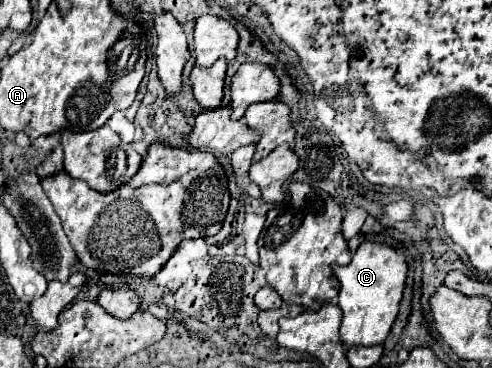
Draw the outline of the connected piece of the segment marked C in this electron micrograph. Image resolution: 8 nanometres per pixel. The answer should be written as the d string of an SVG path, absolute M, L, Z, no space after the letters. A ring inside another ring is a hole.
M363 241L349 265L345 267L333 265L333 275L339 279L341 285L337 305L343 311L343 321L341 321L343 345L345 347L381 345L389 335L389 329L399 311L399 301L407 277L405 257L383 243Z

